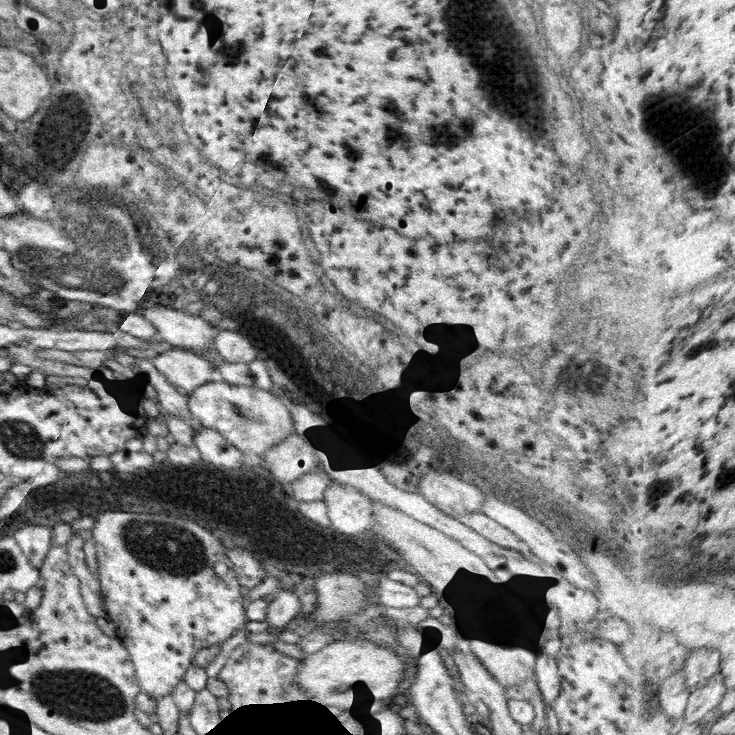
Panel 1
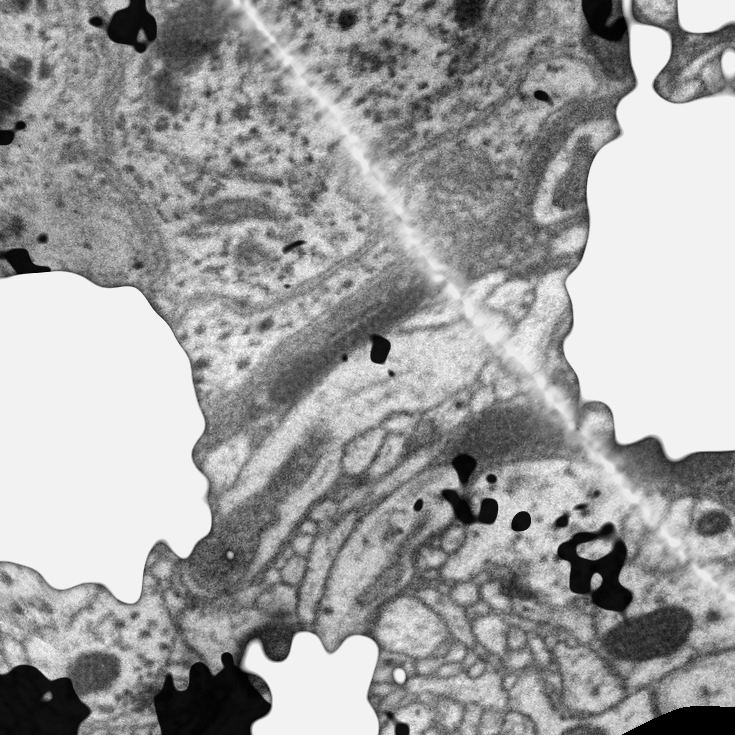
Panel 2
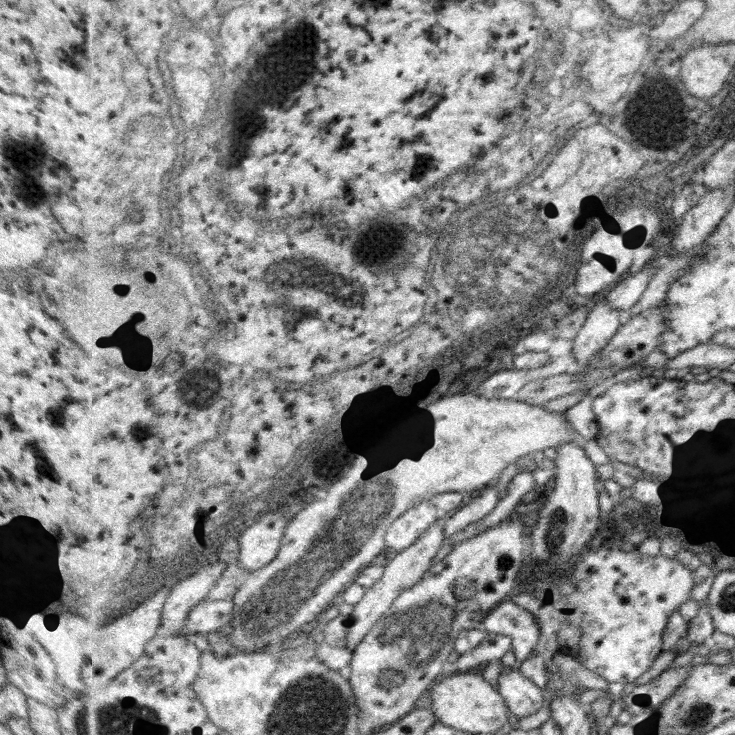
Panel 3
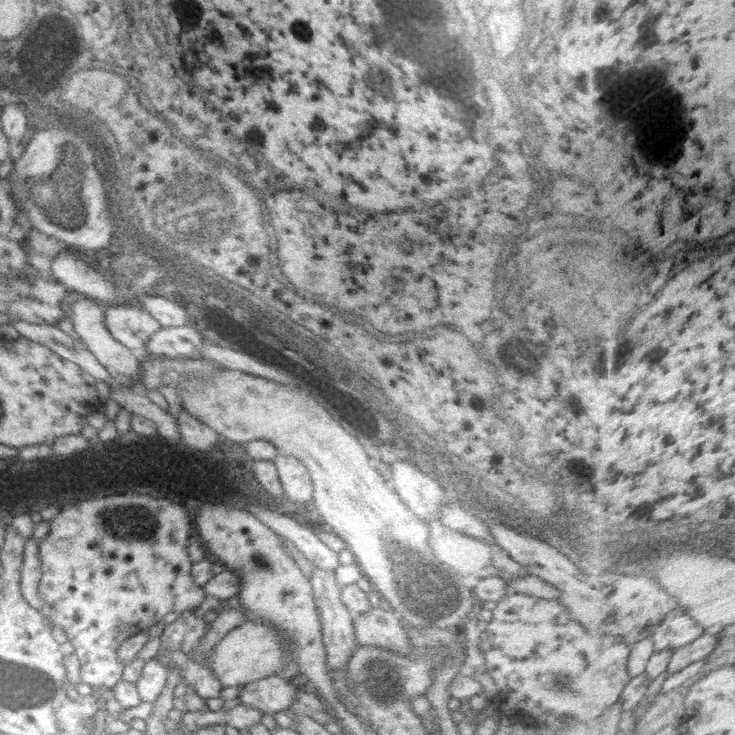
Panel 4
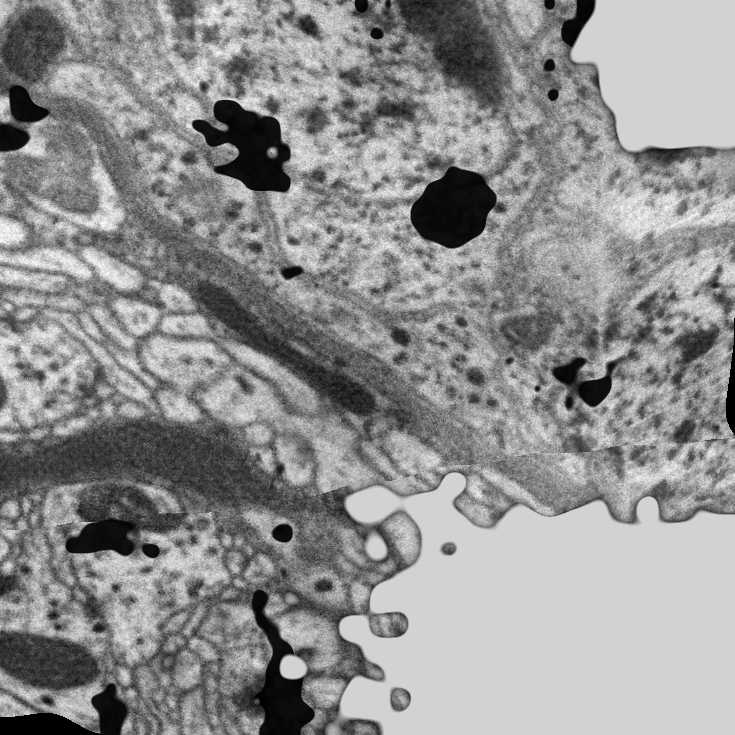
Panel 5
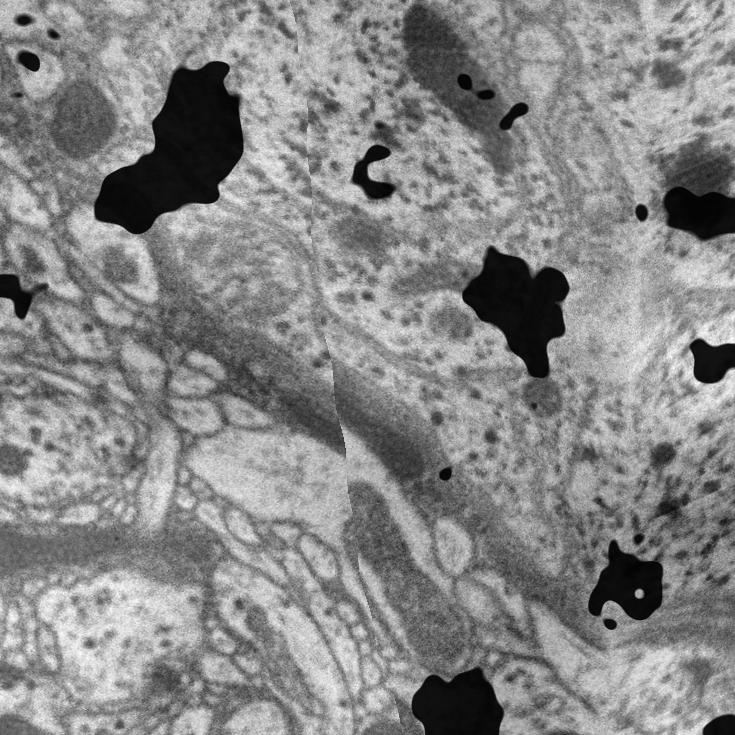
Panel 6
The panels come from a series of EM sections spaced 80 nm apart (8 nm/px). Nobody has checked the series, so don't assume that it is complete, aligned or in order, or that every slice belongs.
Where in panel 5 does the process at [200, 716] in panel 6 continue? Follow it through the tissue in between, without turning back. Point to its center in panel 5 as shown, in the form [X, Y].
[188, 670]

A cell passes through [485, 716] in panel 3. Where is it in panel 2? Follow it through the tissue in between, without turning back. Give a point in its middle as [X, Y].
[405, 625]

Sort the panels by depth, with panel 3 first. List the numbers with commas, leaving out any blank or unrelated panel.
3, 6, 2, 4, 5, 1

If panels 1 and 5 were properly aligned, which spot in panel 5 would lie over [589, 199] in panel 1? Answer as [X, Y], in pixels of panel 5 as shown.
[545, 163]

